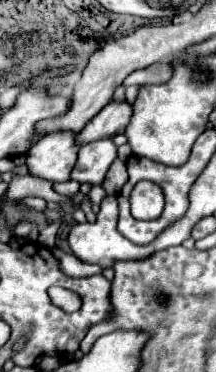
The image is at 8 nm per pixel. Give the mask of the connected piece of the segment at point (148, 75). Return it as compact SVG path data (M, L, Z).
M157 62L157 64L149 66L149 68L143 68L143 70L135 70L133 74L129 74L129 76L125 78L123 86L125 86L125 88L129 88L129 86L133 86L133 84L145 84L145 82L149 82L149 84L167 82L167 80L171 78L171 70L169 70L169 68L171 68L169 64Z

